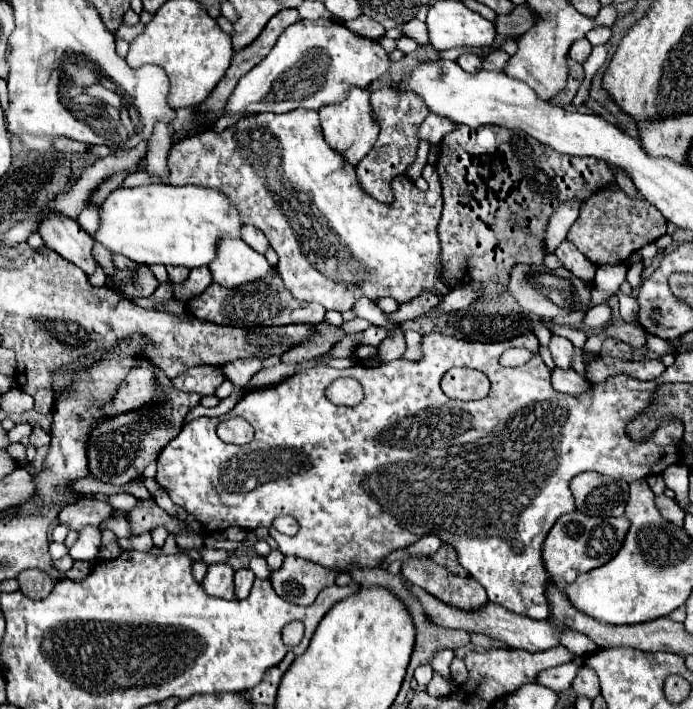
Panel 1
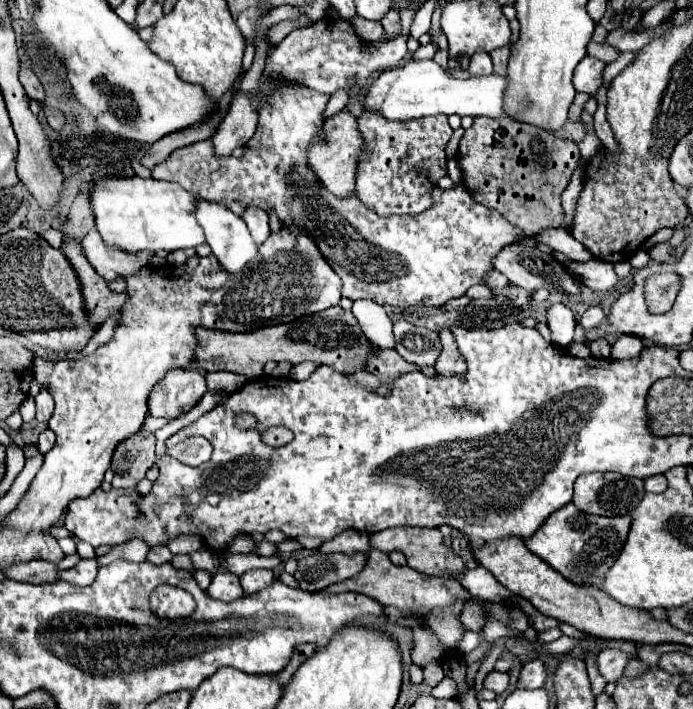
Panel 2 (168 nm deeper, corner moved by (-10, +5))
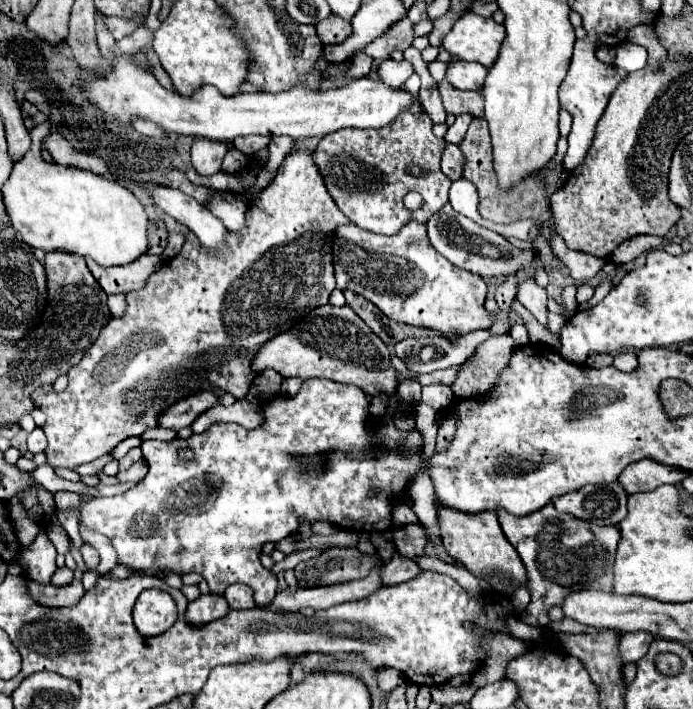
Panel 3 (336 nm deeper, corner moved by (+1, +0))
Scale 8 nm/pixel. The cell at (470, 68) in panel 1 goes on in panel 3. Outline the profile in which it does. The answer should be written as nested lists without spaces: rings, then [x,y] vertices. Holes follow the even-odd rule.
[[[462,59],[450,61],[450,67],[446,71],[446,79],[462,91],[480,91],[484,85],[488,69],[480,63],[468,63]]]

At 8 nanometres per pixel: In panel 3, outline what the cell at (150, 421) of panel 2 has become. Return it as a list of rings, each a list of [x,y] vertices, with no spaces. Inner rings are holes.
[[[106,455],[106,457],[100,457],[100,459],[92,461],[92,463],[80,465],[80,467],[76,467],[74,471],[76,471],[76,473],[80,473],[80,475],[96,475],[96,473],[98,473],[98,469],[102,469],[102,467],[104,467],[108,461],[112,461],[112,457],[110,457],[110,455]]]

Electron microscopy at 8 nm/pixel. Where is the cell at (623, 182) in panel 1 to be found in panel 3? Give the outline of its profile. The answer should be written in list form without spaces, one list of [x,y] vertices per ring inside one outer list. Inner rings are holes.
[[[625,41],[622,45],[625,46],[616,48],[617,57],[614,64],[628,73],[643,69],[648,58],[646,49],[629,41]]]

